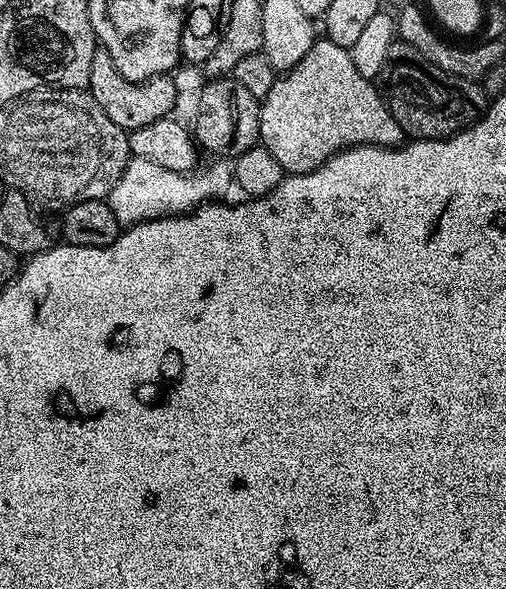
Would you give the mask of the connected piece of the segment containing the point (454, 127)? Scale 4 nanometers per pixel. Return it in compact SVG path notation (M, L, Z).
M388 49L378 77L380 96L390 114L394 114L398 126L402 126L405 137L413 140L442 140L445 136L453 136L469 127L470 122L479 120L486 107L486 104L470 100L470 90L465 81L445 72L444 80L440 80L440 76L432 76L432 72L428 72L430 65L429 60L424 68L420 68L420 64L408 64L408 60L396 60Z

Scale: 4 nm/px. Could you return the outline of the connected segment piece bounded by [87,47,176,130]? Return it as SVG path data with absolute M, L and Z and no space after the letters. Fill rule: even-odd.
M97 47L94 62L90 62L90 82L87 91L92 92L91 103L114 122L114 126L131 130L150 126L150 122L158 122L171 117L176 108L176 84L171 75L155 76L142 82L130 82L118 74L110 54L105 48Z

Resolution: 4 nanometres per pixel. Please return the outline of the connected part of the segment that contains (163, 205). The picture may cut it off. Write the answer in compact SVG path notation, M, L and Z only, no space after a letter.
M129 159L122 178L113 186L108 197L110 210L114 210L114 218L118 218L121 226L141 224L147 220L157 220L163 216L183 216L191 213L193 208L211 201L213 198L224 198L234 184L231 171L223 168L223 163L214 162L205 172L175 172L166 170L166 166L154 166L154 162Z

